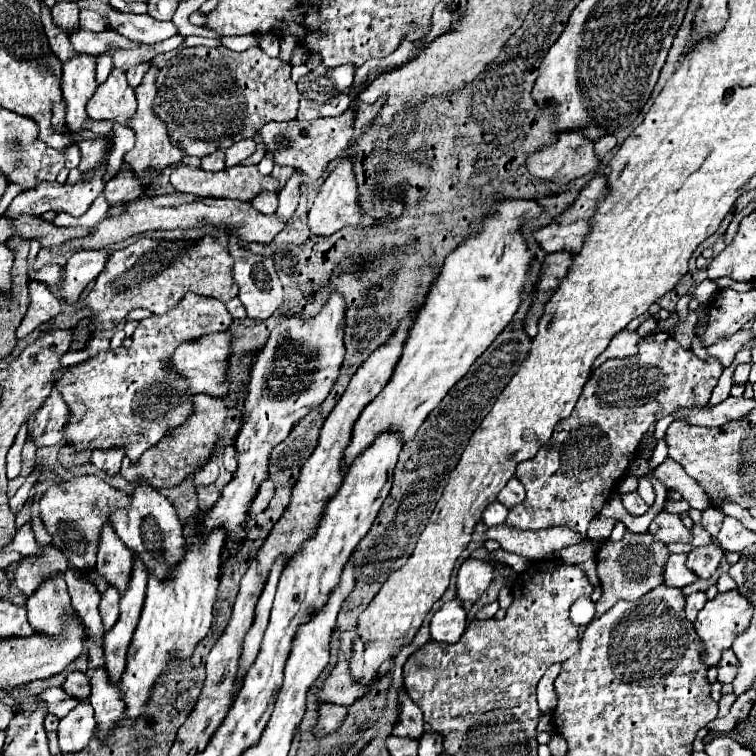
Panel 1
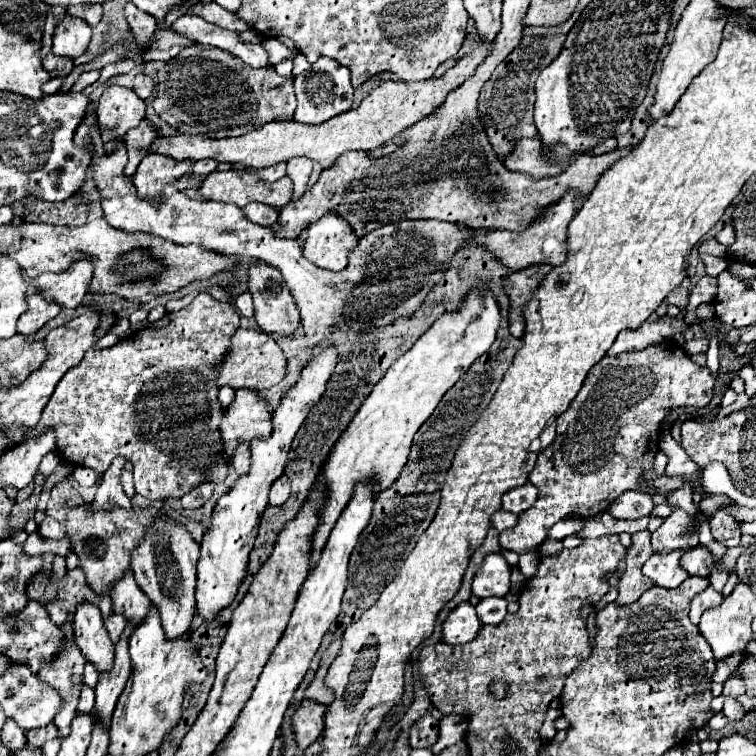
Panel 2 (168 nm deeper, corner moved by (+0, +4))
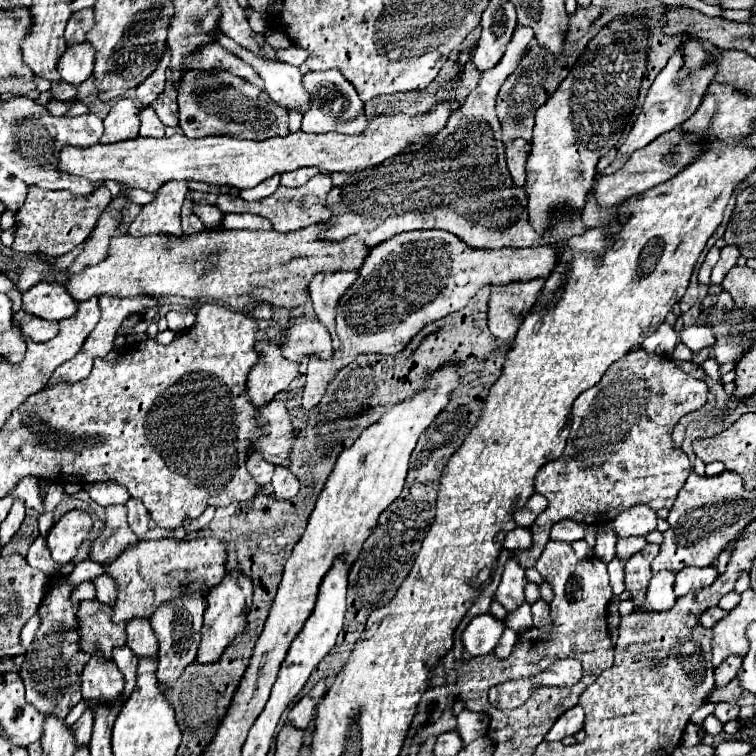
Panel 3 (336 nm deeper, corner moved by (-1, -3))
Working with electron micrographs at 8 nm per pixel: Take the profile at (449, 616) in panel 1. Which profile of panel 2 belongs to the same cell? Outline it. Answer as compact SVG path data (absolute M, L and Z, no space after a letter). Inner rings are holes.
M466 601L454 607L442 623L442 641L448 645L464 645L474 639L482 621L476 617L476 609Z

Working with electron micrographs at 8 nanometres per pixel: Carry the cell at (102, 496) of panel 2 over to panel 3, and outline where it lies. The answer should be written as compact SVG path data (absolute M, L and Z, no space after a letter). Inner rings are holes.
M109 506L107 508L107 522L101 536L93 542L91 560L107 564L119 554L123 554L129 546L135 546L139 538L127 524L127 508L125 506Z

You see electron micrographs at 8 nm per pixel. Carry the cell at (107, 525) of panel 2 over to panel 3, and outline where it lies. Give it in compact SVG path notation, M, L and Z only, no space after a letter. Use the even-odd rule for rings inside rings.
M199 538L191 542L179 542L179 540L151 540L151 542L139 542L133 548L127 548L115 562L105 564L107 574L111 574L117 582L117 604L113 606L113 620L125 622L133 618L151 618L151 614L165 602L173 602L177 598L183 598L187 594L201 594L207 596L211 588L215 588L223 576L225 576L225 564L227 564L227 546L221 538ZM171 572L191 572L191 576L175 578Z

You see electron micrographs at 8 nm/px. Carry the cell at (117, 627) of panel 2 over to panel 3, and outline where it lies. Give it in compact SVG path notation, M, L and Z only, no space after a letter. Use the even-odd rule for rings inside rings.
M115 648L113 650L113 662L117 664L117 668L121 670L123 678L125 678L125 700L131 696L133 688L135 688L135 672L137 672L137 658L129 648Z

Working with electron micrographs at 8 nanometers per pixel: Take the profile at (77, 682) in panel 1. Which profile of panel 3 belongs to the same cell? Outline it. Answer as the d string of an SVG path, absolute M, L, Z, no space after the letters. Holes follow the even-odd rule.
M85 710L83 716L77 720L77 724L73 726L77 746L87 746L91 742L91 732L93 732L93 712Z

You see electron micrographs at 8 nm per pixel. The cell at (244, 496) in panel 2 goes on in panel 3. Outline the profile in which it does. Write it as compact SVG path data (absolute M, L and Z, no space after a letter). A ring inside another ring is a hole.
M227 572L223 582L207 594L207 610L205 610L205 622L203 622L203 640L199 644L199 654L197 662L199 664L211 664L213 660L219 660L221 654L225 652L227 644L235 640L239 634L243 634L247 626L247 610L251 604L253 596L253 586L251 578L243 576L241 572Z

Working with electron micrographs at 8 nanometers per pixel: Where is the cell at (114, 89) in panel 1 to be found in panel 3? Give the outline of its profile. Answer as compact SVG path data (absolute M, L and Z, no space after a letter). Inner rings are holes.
M131 98L117 100L103 120L105 132L101 136L101 144L123 142L139 136L139 112L139 106Z

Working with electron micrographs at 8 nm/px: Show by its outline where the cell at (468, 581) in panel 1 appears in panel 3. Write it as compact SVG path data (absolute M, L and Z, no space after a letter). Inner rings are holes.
M515 558L507 560L503 576L501 576L501 584L495 592L495 600L501 602L507 608L507 612L513 612L525 602L527 582L529 580L525 578L525 568Z

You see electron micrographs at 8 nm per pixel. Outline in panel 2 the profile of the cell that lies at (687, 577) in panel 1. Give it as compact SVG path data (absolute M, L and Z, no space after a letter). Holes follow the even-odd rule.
M674 549L664 555L652 555L644 563L642 573L646 577L650 577L654 581L654 585L658 585L658 587L666 587L666 589L678 587L682 581L686 581L690 577L682 569L680 557L682 557L682 549Z

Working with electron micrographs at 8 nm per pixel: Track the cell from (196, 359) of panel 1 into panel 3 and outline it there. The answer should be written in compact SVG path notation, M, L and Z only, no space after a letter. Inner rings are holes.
M269 340L257 342L257 352L259 362L249 372L247 394L259 408L263 404L269 404L275 394L283 392L291 384L291 380L299 376L299 368L279 352L277 344Z

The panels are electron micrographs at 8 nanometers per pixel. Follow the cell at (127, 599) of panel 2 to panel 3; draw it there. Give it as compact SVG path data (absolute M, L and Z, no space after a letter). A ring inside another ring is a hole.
M149 620L127 622L127 646L137 658L153 658L157 654L157 638Z

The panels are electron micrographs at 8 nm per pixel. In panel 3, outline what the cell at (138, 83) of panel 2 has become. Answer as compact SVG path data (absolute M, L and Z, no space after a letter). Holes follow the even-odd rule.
M161 94L155 104L153 104L159 120L165 124L165 126L179 126L179 106L177 106L177 100L169 98L167 94Z

